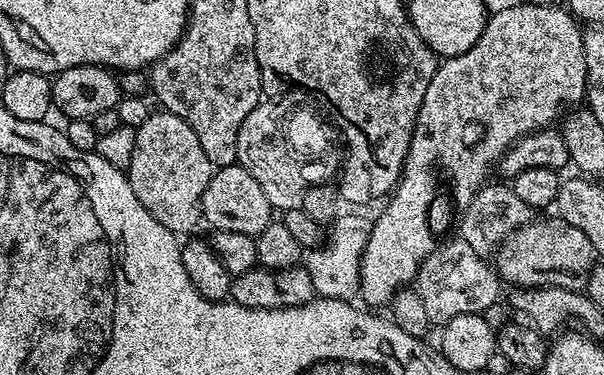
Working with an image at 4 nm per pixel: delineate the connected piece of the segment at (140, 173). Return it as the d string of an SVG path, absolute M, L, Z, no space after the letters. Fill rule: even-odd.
M167 111L149 112L146 121L135 130L134 155L130 155L126 176L134 195L138 195L138 203L171 233L195 234L192 232L202 225L202 195L214 172L198 135L194 135L190 123Z

